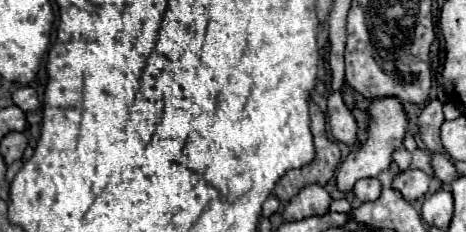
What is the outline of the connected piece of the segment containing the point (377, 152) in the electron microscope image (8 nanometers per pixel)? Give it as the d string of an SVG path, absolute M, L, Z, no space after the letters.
M378 97L372 99L368 105L368 127L366 127L366 141L356 149L350 151L344 163L338 169L338 189L340 191L352 191L354 183L358 179L366 177L378 177L384 169L390 167L392 163L392 151L402 145L404 135L408 127L408 115L400 103L398 97Z

